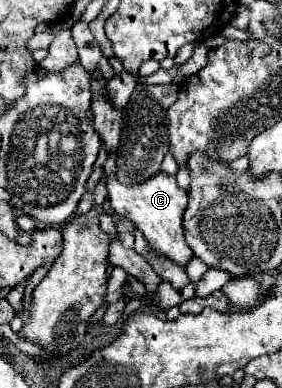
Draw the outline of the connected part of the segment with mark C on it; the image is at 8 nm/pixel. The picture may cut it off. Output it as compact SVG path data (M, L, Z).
M159 171L157 175L145 179L139 185L125 185L117 179L117 175L107 177L107 193L109 193L109 205L113 211L129 221L135 223L135 227L145 235L145 239L155 245L159 253L169 257L171 261L185 265L193 255L189 245L185 245L181 217L183 209L187 207L187 191L181 189L175 181L175 175L167 175L165 171Z

